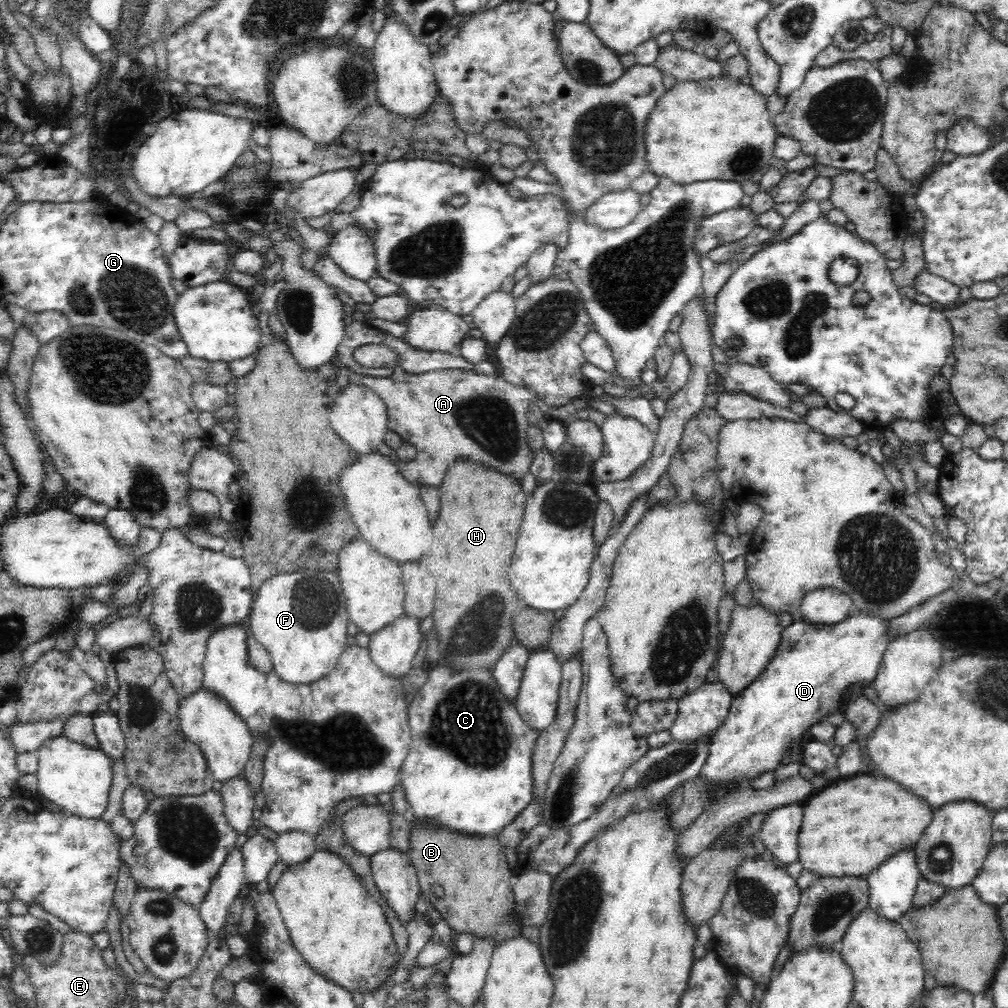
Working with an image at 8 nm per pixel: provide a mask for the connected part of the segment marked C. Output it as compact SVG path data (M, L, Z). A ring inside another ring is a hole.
M448 667L429 669L428 681L414 693L413 700L408 706L408 725L410 725L413 742L400 771L402 773L401 786L409 805L408 815L411 815L411 819L421 824L429 824L429 826L447 828L448 831L455 831L460 835L497 836L504 826L508 826L520 812L524 811L526 806L531 804L533 800L533 746L540 732L533 731L525 724L515 705L499 691L495 678L487 670L470 671L469 669L456 673Z

